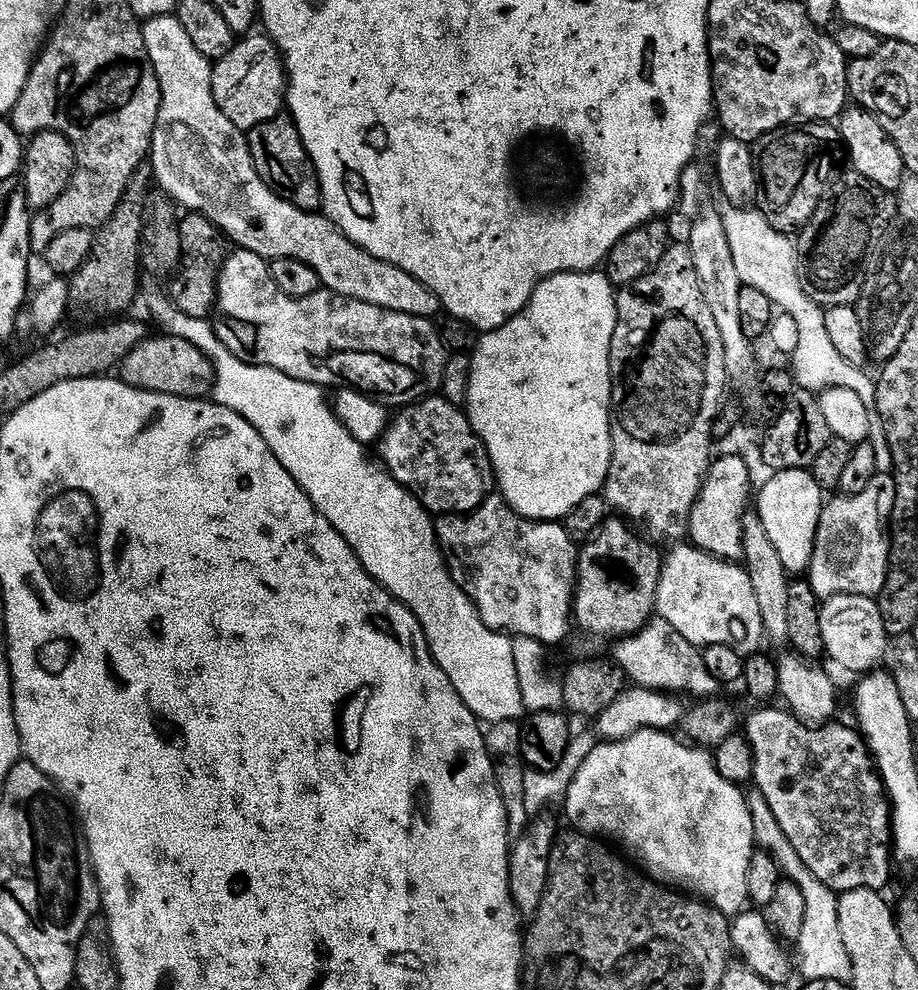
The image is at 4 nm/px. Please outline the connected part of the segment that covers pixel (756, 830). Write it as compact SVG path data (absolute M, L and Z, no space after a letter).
M755 786L747 789L746 799L750 810L753 841L773 856L779 865L780 872L787 879L793 880L805 896L805 921L802 922L800 936L794 941L795 955L797 957L812 956L812 952L816 952L816 956L824 956L824 952L836 952L836 956L840 956L842 934L836 928L838 922L837 893L830 891L826 885L818 882L818 878L814 878L814 874L810 874L810 870L802 862L802 858L798 858L798 850L794 850L794 846L790 846L790 838L786 838L786 834L782 834L782 826L778 826L778 818L774 818L766 798L762 798L762 794Z

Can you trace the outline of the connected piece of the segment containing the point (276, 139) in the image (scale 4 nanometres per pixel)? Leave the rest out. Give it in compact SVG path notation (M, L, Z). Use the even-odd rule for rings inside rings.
M281 114L258 122L258 126L247 129L250 158L256 167L256 173L284 200L294 206L316 210L321 207L320 183L314 162L298 134L298 126L291 116Z

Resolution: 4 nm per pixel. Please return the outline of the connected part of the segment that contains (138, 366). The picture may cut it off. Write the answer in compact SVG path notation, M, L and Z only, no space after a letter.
M167 334L145 336L142 342L138 342L138 346L134 346L134 350L130 350L130 354L120 359L118 376L130 386L162 394L204 398L212 391L210 358L206 358L206 354L198 350L198 346L186 342L186 338Z

